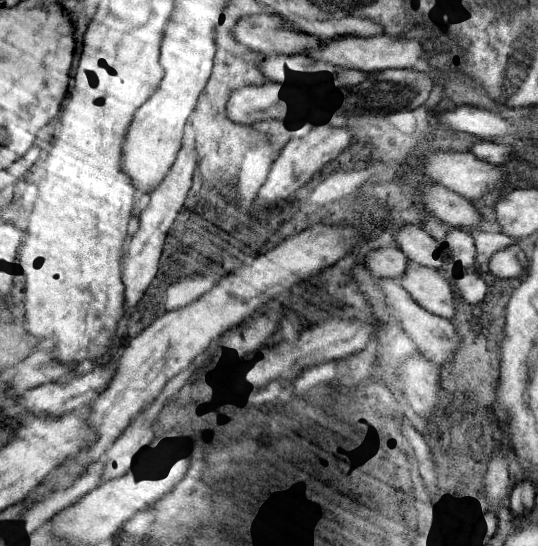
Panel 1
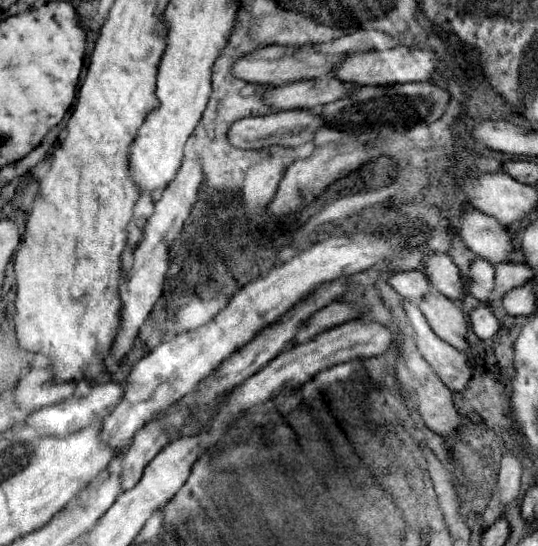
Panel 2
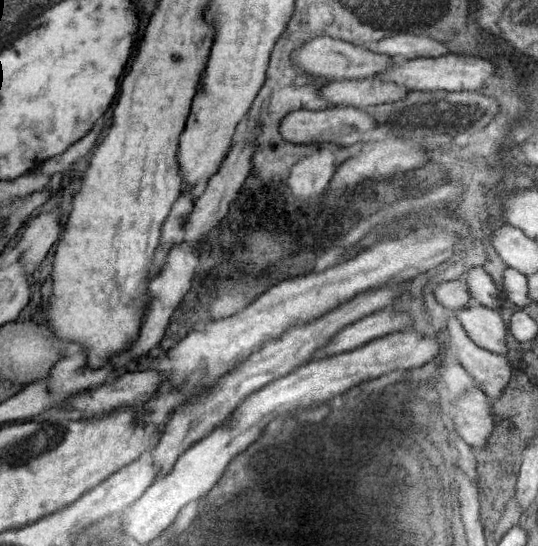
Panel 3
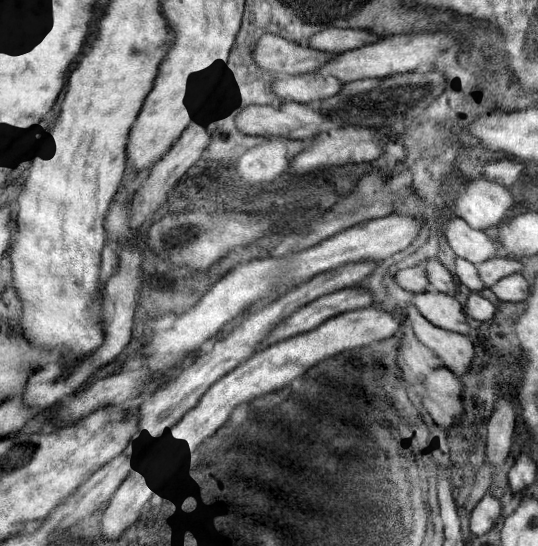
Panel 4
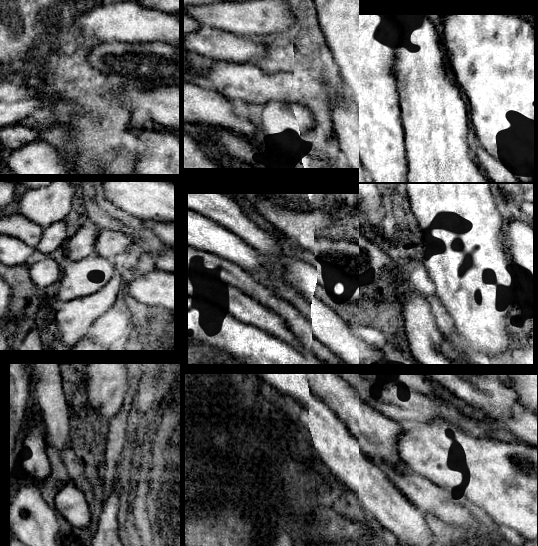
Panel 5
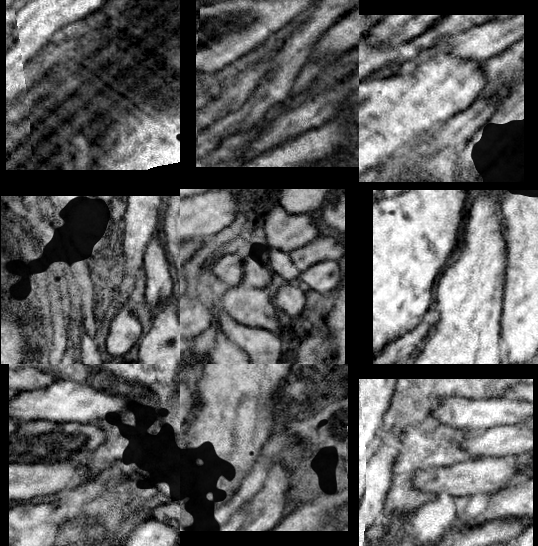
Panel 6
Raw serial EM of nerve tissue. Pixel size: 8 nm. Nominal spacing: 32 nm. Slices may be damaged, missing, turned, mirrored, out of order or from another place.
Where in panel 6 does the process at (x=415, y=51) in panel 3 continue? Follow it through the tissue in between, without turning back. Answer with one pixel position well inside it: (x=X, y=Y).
(x=28, y=379)

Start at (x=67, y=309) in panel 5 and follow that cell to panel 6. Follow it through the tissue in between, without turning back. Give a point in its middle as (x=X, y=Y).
(x=262, y=346)

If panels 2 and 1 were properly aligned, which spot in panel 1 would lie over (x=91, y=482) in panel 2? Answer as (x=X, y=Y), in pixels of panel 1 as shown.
(x=75, y=460)

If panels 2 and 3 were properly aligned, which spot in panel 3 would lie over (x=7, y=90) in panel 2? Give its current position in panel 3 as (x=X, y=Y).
(x=50, y=80)

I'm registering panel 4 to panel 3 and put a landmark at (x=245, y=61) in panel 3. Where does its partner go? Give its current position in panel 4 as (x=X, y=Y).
(x=208, y=57)

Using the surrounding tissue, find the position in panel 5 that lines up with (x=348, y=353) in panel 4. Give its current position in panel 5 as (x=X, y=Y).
(x=199, y=342)

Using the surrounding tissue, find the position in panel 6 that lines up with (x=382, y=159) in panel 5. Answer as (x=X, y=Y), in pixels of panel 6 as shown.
(x=527, y=330)

